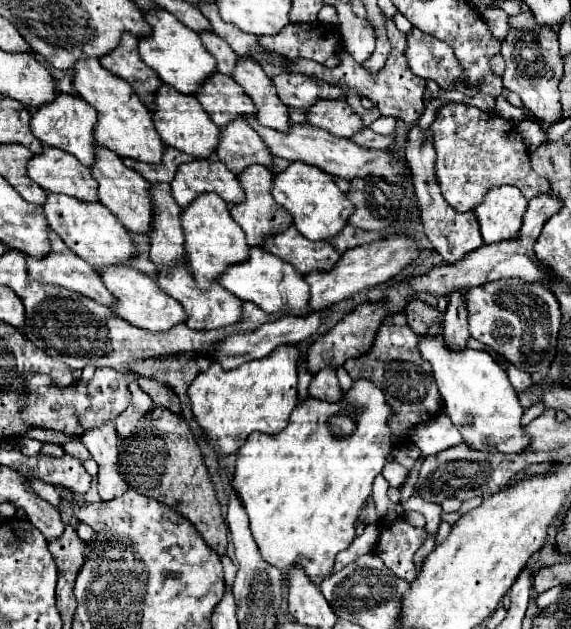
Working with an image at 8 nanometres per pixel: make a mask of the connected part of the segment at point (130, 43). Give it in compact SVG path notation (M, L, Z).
M124 34L118 48L102 56L100 64L114 76L126 80L148 110L156 110L154 94L162 86L162 80L158 80L158 74L138 56L138 38L134 34Z

